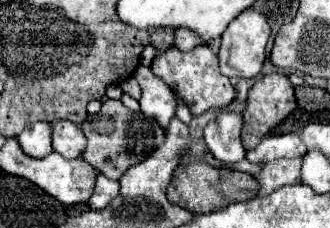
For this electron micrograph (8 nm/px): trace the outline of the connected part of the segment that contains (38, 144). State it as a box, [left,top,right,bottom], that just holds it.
[18,123,52,159]

